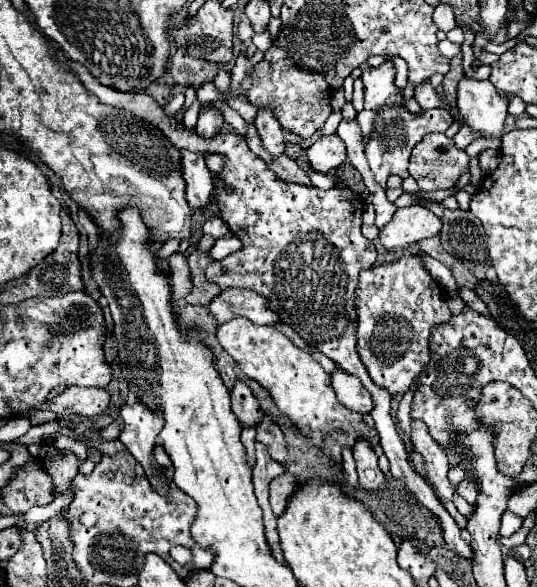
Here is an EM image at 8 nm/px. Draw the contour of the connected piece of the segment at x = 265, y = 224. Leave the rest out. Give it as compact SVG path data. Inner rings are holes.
M63 51L55 53L55 59L67 65L83 83L83 87L93 93L105 105L123 109L141 117L143 121L161 129L161 133L171 139L179 149L189 149L197 153L223 153L227 163L223 167L221 181L217 185L217 199L221 209L221 219L229 225L231 233L241 241L241 251L231 253L223 261L211 263L207 267L207 279L217 283L221 289L239 287L251 289L263 295L269 301L273 313L279 315L283 323L287 323L307 345L325 353L337 367L343 367L347 373L361 379L363 387L373 397L373 411L369 413L375 421L375 427L381 437L381 447L385 457L391 463L391 475L403 481L405 489L427 507L441 525L443 539L451 551L473 561L471 545L461 537L461 529L455 519L447 513L433 487L427 483L423 475L415 471L409 461L409 453L405 449L405 441L401 439L397 425L391 417L391 393L387 389L379 389L373 383L367 369L363 367L359 353L355 349L355 333L357 333L357 313L355 313L355 287L359 283L359 271L367 269L377 259L377 249L373 241L369 241L361 233L363 223L363 207L365 203L339 179L337 171L329 173L335 187L321 191L313 185L295 185L285 183L275 177L275 173L259 159L249 147L243 135L235 132L231 125L223 125L219 135L213 139L197 137L193 129L185 129L173 117L165 117L163 109L147 95L147 93L129 93L111 89L101 85L97 77L87 73L83 65L67 59ZM223 185L231 185L233 193L223 191Z

